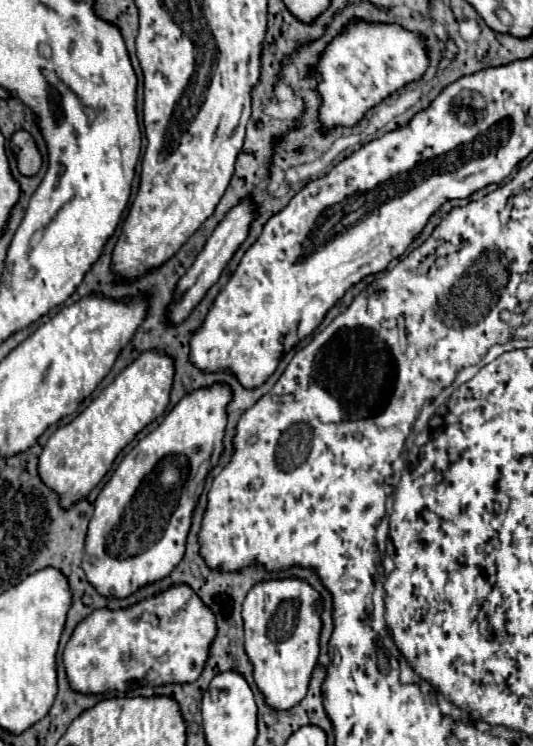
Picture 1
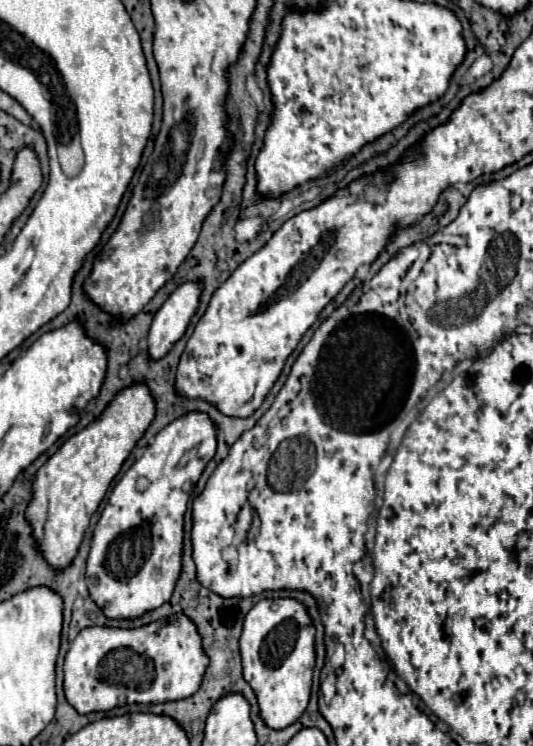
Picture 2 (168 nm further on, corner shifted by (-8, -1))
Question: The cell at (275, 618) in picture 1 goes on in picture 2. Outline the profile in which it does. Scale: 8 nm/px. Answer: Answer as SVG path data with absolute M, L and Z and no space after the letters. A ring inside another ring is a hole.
M294 598L260 600L244 618L244 628L242 628L238 646L240 646L240 658L242 658L242 674L258 698L262 722L272 730L288 728L304 714L310 700L310 688L312 688L312 672L314 672L314 660L316 660L314 626L306 606Z

